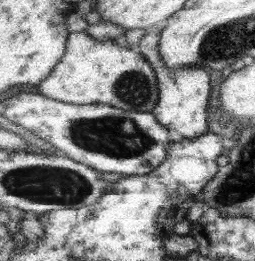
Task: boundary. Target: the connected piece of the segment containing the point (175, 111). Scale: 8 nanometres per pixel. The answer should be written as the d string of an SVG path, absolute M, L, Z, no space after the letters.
M154 28L147 31L135 47L147 57L153 66L159 82L159 104L152 111L158 123L170 131L170 140L182 142L184 139L200 138L208 134L208 102L210 102L210 90L216 87L216 77L212 76L204 68L168 68L160 52L160 39L162 28Z

